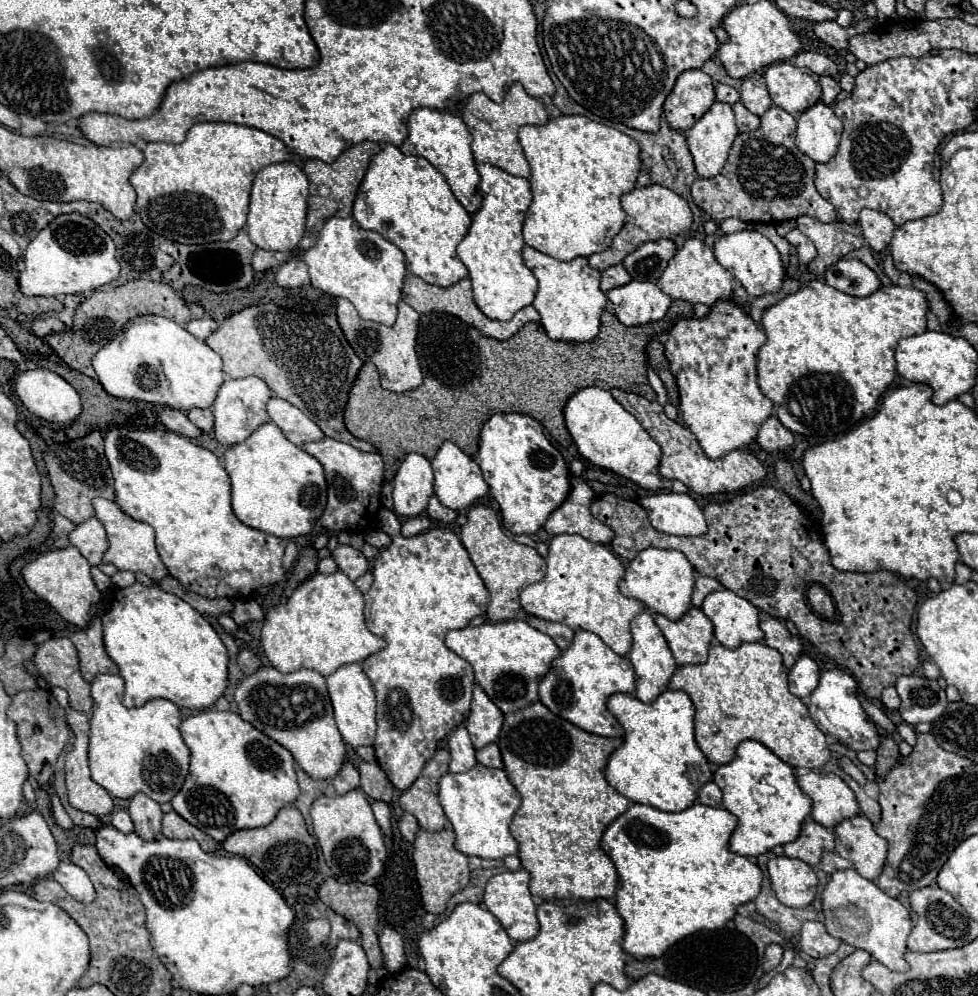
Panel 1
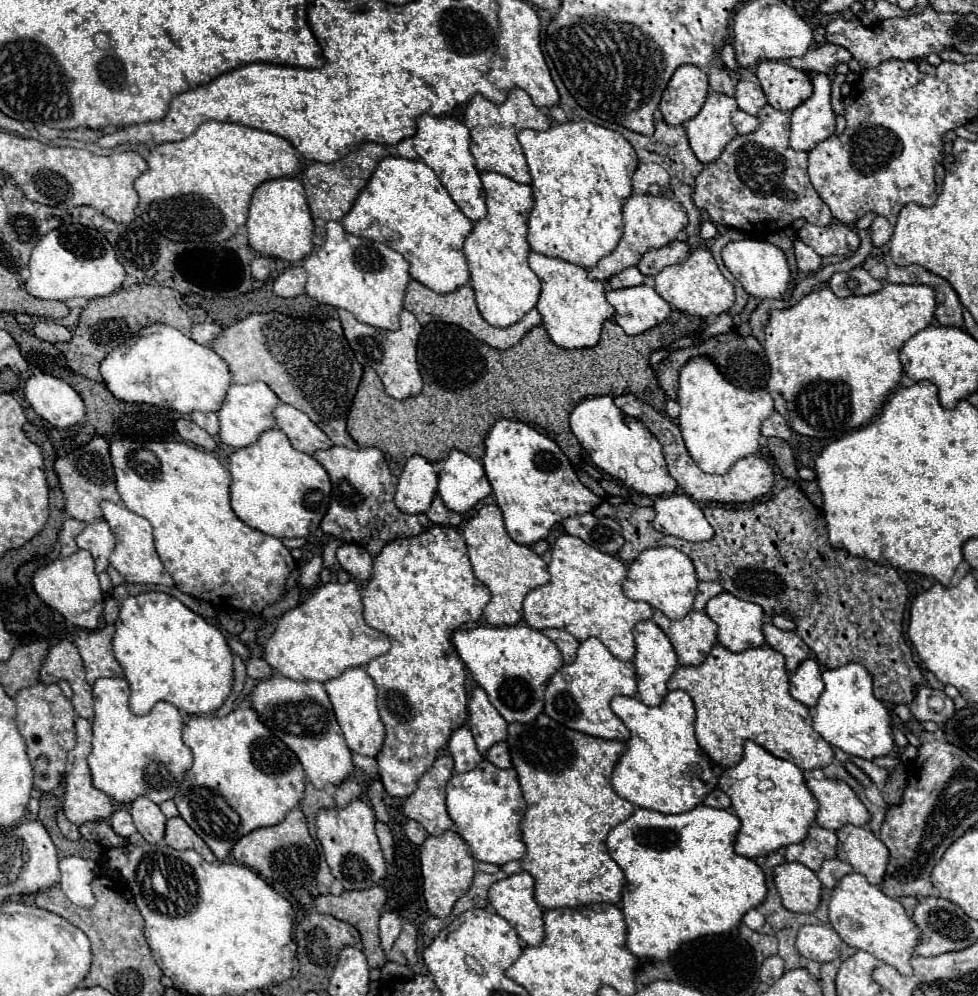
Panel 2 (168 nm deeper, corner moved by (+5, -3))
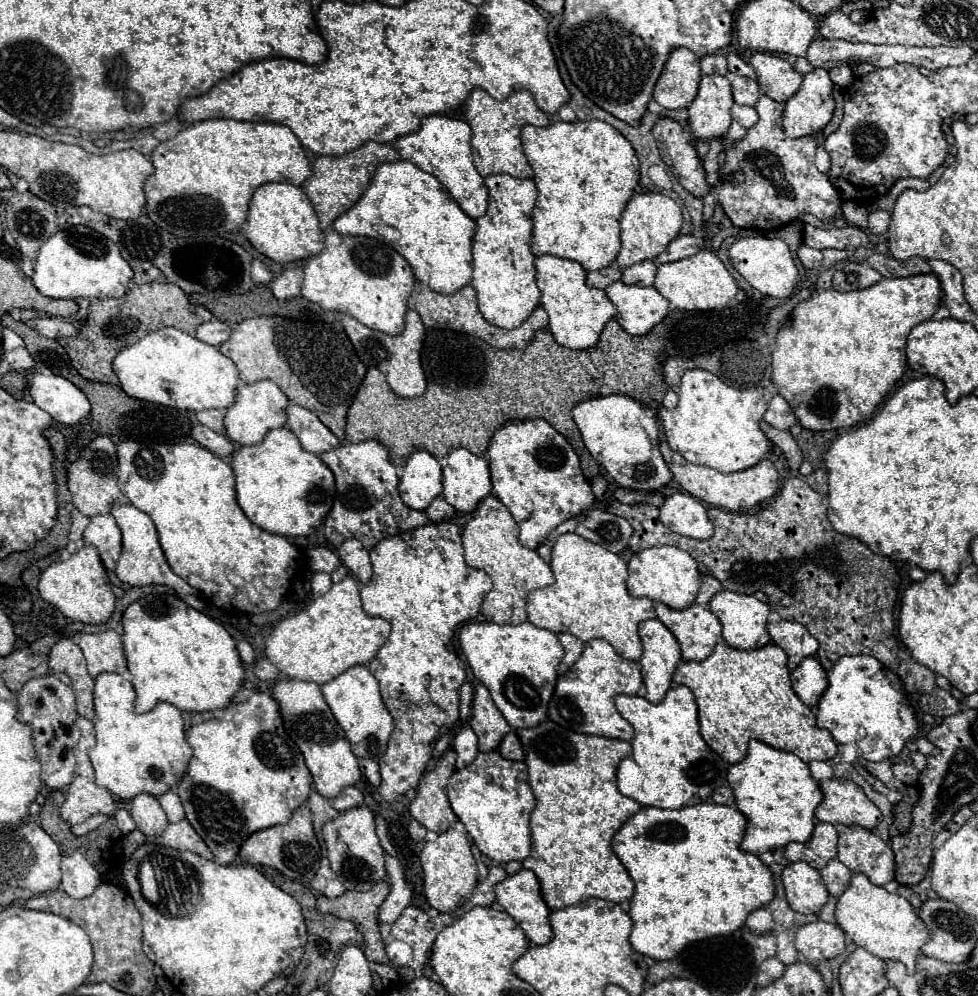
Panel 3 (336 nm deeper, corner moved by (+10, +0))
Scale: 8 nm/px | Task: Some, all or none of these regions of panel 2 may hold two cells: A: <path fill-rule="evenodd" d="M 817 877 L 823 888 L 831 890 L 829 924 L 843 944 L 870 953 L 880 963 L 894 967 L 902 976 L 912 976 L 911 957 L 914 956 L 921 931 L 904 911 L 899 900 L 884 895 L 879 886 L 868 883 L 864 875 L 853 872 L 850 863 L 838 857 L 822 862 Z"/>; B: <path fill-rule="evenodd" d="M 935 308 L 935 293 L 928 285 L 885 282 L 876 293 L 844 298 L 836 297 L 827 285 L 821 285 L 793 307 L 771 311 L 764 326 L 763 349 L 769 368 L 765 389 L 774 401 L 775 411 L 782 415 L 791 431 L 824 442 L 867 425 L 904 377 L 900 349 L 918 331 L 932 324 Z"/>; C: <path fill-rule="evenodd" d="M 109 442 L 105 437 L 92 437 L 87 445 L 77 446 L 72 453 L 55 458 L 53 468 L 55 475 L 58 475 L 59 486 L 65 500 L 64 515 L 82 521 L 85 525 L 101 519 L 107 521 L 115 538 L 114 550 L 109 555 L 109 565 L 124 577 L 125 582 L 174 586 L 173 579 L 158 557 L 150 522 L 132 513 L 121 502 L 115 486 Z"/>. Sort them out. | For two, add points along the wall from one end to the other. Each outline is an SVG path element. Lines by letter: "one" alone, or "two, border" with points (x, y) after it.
A: two, border (852, 872), (844, 874), (830, 889)
B: one
C: two, border (121, 503), (103, 500), (99, 504), (102, 518)

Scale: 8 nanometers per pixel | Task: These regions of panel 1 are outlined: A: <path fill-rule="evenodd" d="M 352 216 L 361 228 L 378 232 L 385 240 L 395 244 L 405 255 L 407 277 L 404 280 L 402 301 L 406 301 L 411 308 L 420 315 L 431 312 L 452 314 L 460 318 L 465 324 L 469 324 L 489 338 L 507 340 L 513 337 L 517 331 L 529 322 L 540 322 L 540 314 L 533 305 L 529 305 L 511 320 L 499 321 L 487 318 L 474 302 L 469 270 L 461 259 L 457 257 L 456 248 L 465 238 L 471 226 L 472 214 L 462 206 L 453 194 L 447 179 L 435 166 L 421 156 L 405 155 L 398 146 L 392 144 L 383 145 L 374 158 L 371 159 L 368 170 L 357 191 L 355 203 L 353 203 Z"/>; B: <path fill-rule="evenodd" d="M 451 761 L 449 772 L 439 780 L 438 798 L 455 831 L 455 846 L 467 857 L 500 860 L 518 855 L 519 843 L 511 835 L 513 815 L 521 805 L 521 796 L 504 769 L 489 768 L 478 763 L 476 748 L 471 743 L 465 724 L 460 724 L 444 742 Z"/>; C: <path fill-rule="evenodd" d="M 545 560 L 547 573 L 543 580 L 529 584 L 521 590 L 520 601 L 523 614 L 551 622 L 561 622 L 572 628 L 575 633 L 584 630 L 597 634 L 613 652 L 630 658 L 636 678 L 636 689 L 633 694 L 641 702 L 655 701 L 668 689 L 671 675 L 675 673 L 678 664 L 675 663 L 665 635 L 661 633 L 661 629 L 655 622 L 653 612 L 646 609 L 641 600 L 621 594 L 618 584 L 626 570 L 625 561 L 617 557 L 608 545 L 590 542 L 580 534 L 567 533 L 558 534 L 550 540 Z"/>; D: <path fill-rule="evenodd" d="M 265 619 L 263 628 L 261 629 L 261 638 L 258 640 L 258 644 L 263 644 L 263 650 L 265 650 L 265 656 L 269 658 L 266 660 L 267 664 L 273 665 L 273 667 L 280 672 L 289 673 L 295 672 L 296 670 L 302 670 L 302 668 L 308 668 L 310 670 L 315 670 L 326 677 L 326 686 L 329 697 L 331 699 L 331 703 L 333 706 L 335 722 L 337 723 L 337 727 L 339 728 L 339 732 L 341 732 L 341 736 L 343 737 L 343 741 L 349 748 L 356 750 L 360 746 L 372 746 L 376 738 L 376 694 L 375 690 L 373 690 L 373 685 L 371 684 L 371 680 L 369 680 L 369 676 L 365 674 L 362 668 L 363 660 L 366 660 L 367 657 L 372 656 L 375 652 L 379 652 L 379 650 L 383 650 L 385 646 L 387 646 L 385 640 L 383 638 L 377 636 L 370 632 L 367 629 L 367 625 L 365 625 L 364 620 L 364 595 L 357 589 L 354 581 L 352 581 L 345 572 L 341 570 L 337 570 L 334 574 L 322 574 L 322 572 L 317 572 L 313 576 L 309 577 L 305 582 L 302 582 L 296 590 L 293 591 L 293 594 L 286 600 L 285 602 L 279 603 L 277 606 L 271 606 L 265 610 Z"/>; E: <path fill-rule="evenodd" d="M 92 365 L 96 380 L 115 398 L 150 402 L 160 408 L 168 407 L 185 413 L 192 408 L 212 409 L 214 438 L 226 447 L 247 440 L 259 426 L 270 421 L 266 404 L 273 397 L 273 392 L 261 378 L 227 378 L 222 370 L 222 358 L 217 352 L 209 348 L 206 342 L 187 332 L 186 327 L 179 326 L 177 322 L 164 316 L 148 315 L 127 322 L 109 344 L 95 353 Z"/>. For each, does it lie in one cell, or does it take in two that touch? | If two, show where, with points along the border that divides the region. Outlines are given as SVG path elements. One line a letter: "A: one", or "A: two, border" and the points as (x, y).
A: two, border (408, 273), (414, 273), (428, 283), (442, 287), (448, 287), (464, 277), (467, 278)
B: two, border (477, 763), (465, 771), (449, 772)
C: two, border (646, 609), (643, 609), (629, 624), (632, 642), (628, 655)
D: two, border (361, 663), (345, 663), (326, 677)
E: two, border (227, 378), (220, 385), (216, 397), (211, 404), (212, 408)

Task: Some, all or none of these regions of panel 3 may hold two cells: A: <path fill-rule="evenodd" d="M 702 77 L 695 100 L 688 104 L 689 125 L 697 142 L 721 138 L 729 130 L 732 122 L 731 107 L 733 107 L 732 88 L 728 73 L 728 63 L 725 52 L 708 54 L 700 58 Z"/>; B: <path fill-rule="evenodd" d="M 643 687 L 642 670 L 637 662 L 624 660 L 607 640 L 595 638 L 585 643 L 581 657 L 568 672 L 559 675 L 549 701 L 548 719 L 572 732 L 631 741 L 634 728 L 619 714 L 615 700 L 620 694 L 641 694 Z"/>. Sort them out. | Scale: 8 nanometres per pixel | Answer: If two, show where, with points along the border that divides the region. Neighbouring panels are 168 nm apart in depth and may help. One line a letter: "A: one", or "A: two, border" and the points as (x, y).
A: two, border (702, 74), (716, 72), (728, 75)
B: one

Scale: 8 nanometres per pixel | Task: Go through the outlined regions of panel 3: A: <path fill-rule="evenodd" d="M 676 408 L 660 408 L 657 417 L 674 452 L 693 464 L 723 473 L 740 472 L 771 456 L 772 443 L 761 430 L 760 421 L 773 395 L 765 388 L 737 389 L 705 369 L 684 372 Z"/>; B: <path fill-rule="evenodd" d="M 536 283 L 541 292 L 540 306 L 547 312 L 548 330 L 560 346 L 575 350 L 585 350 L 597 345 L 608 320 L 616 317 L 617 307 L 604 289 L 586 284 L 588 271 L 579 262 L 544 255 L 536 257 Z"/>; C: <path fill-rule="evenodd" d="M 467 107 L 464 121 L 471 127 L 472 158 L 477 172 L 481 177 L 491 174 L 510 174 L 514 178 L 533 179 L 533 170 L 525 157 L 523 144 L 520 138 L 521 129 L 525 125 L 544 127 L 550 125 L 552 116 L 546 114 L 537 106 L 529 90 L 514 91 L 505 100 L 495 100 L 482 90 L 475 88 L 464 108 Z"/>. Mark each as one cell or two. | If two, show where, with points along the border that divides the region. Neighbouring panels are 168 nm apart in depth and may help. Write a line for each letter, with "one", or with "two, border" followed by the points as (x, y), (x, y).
A: one
B: one
C: one

